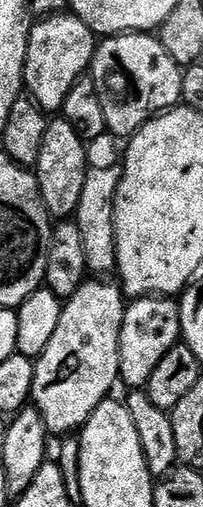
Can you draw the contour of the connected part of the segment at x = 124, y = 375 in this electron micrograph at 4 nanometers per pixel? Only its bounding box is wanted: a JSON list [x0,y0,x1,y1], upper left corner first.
[120,297,181,391]

